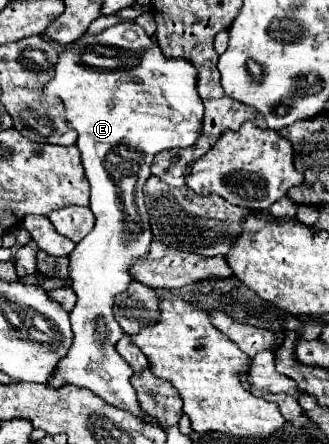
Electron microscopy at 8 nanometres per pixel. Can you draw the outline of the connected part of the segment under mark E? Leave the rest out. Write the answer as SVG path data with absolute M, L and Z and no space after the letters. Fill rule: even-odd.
M119 23L97 35L83 35L75 41L75 49L61 51L55 65L55 77L43 89L63 101L67 123L79 135L77 147L81 151L81 163L91 187L89 207L95 215L93 231L85 235L69 255L73 291L77 293L77 305L71 311L73 345L69 347L65 359L57 363L57 373L51 375L47 385L53 389L61 389L65 385L89 389L97 397L105 399L105 403L127 409L143 419L145 413L141 411L135 389L129 383L133 369L115 349L117 341L123 337L123 329L113 319L111 305L115 295L123 293L133 281L129 275L129 265L143 259L153 241L149 215L143 205L143 183L149 179L149 167L155 153L163 149L191 147L201 133L203 103L197 95L197 71L187 61L183 61L183 65L169 65L169 61L161 55L159 45L147 37L137 23Z

